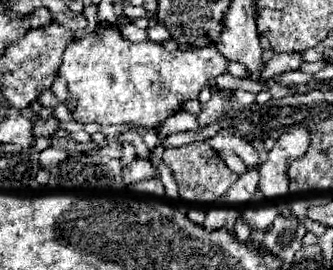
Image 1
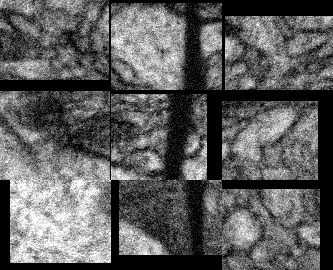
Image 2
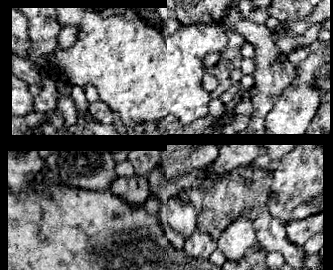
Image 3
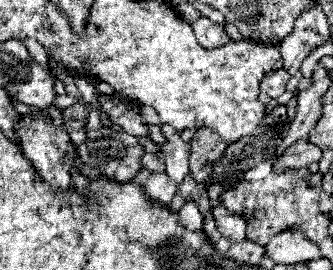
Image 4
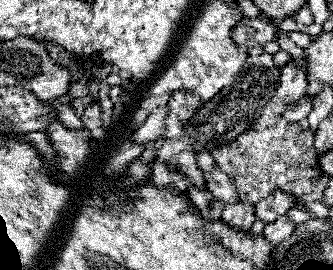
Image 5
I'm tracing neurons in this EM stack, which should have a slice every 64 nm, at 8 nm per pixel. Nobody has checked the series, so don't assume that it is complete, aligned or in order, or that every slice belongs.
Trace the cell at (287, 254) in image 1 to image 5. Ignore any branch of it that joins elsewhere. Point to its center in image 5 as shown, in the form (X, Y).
(276, 231)

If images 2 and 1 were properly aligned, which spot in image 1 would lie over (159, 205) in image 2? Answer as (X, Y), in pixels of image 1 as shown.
(119, 228)

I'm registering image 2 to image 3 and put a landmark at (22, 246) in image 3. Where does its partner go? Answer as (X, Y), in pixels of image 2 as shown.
(42, 210)

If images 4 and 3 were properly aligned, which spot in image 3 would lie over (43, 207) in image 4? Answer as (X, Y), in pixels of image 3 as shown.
(13, 223)

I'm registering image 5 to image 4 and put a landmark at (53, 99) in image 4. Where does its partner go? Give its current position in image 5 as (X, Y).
(74, 90)

